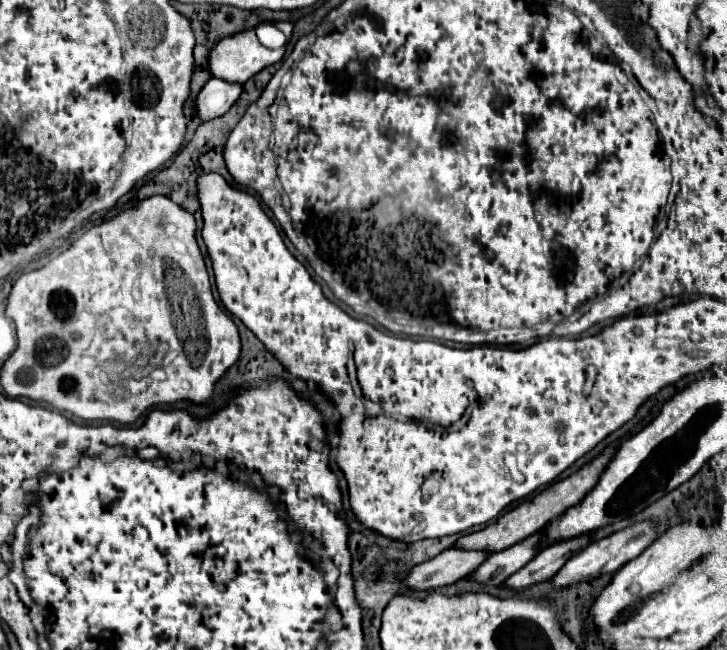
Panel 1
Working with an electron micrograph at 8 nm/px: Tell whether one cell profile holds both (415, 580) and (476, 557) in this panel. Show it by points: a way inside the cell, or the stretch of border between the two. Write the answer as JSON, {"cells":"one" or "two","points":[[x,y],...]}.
{"cells":"one","points":[[440,562]]}

